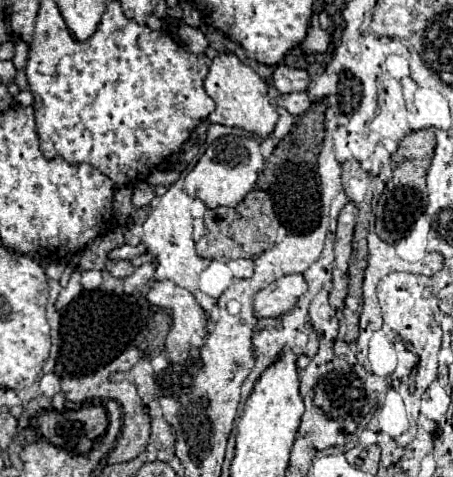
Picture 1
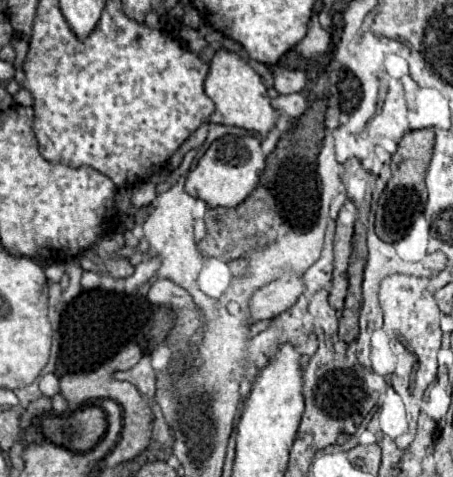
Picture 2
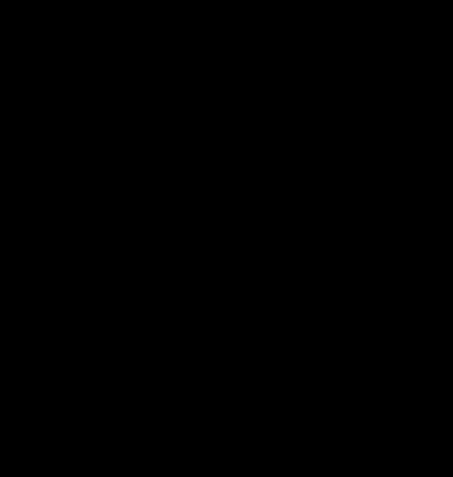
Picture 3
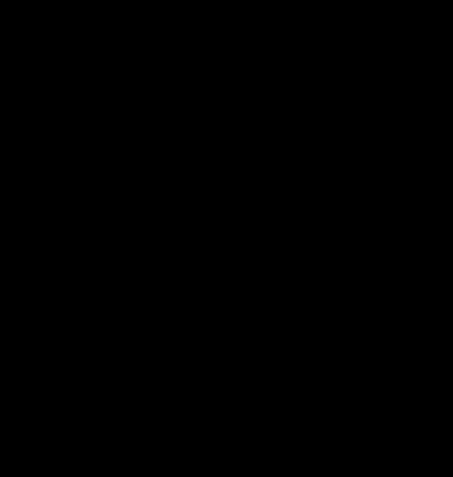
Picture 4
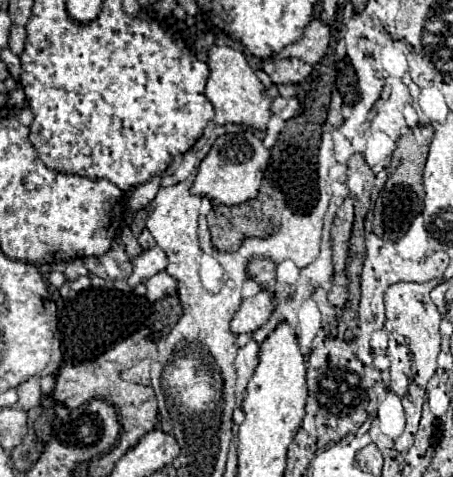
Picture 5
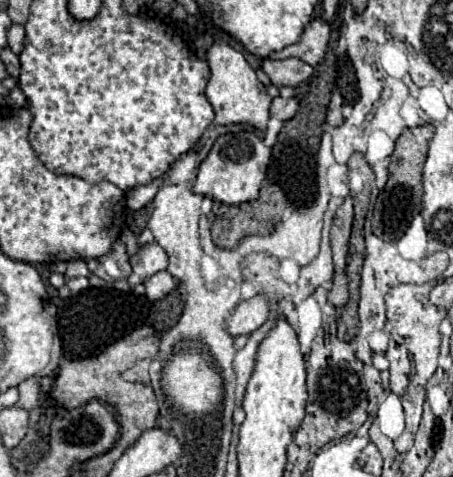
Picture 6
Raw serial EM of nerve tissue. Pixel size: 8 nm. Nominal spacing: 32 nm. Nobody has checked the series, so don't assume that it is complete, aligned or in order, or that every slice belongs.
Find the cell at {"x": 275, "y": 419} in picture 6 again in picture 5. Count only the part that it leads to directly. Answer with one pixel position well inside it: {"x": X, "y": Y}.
{"x": 275, "y": 406}

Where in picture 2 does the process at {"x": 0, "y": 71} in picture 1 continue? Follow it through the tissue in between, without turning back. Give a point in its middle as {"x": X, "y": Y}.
{"x": 5, "y": 72}

